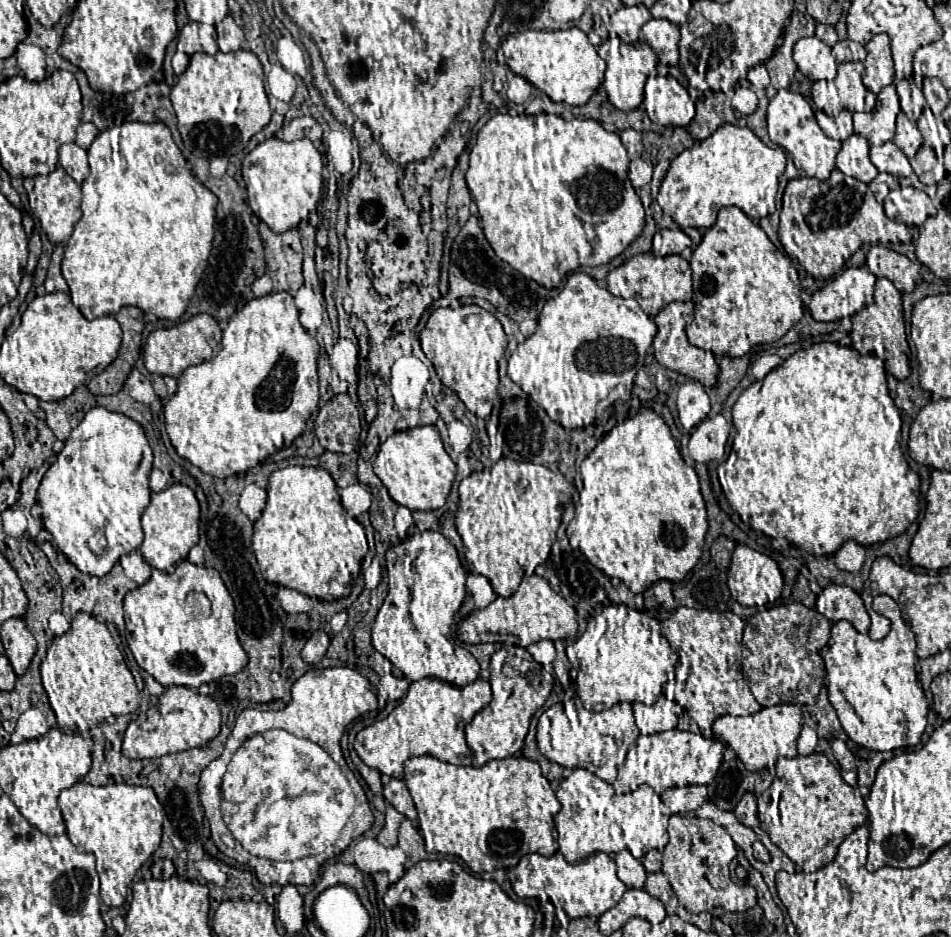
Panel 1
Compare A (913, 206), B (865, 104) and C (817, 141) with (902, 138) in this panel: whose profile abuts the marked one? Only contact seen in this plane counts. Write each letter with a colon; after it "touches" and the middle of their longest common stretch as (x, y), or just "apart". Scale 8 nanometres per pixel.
A: apart
B: apart
C: apart

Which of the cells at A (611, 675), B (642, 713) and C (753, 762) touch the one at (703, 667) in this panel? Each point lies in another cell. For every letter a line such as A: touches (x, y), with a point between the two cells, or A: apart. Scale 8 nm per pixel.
A: touches (675, 664)
B: touches (674, 701)
C: touches (731, 715)

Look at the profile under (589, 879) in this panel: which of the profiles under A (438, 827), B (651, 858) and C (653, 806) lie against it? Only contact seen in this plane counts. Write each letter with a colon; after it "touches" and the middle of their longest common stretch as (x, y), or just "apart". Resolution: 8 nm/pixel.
A: touches (532, 853)
B: apart
C: touches (582, 858)

